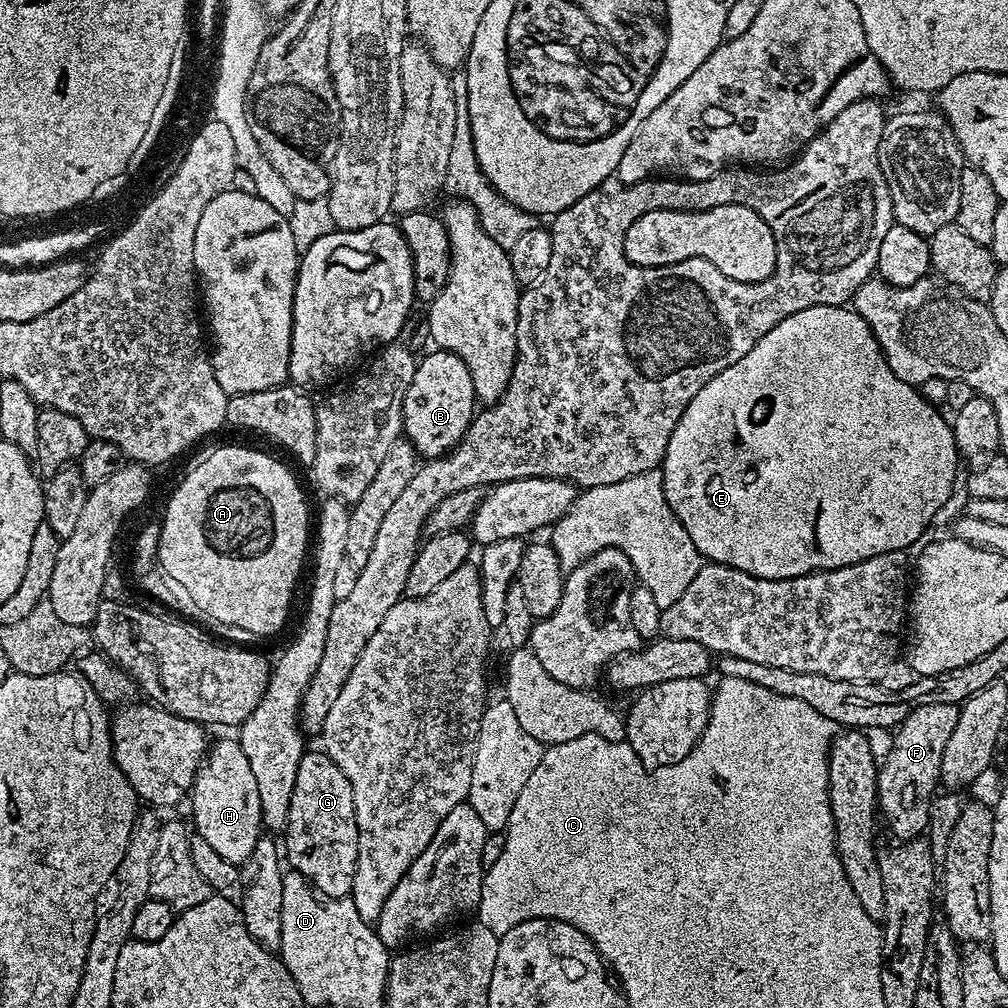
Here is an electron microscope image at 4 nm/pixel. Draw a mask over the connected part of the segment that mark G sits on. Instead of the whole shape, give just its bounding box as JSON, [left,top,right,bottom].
[282,750,360,900]

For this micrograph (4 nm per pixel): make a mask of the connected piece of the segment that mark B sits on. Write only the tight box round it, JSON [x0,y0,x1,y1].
[402,350,478,458]

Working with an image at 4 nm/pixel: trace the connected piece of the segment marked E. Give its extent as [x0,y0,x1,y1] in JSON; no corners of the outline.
[662,306,956,580]

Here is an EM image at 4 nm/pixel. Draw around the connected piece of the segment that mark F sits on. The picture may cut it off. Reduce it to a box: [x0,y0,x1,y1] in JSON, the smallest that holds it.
[876,704,959,841]

